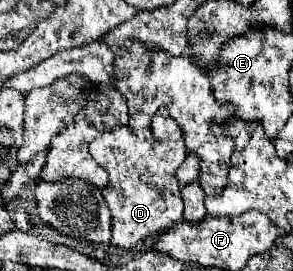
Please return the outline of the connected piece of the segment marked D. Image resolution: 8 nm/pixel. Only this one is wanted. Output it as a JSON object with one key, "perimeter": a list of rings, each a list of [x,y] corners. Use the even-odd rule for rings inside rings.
{"perimeter":[[[156,113],[151,120],[151,129],[155,140],[139,140],[127,126],[117,126],[111,132],[105,132],[97,136],[89,144],[89,152],[95,158],[99,166],[103,166],[109,172],[109,184],[103,188],[103,198],[113,214],[113,244],[121,248],[135,248],[145,238],[159,234],[179,220],[183,220],[183,202],[181,202],[181,186],[175,178],[177,168],[187,158],[187,148],[183,142],[183,134],[178,123],[170,116],[162,116]]]}

